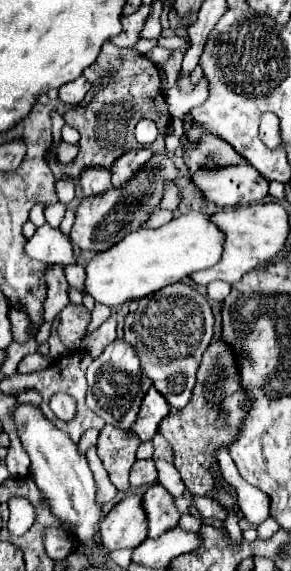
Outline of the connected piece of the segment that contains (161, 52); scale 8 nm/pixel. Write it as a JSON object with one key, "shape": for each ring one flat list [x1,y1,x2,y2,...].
{"shape":[[155,46,153,50,149,50,149,52,145,52,143,54,147,60,151,60,153,64,163,64,167,58,169,58,169,50,165,50,165,48,159,48,159,46]]}

